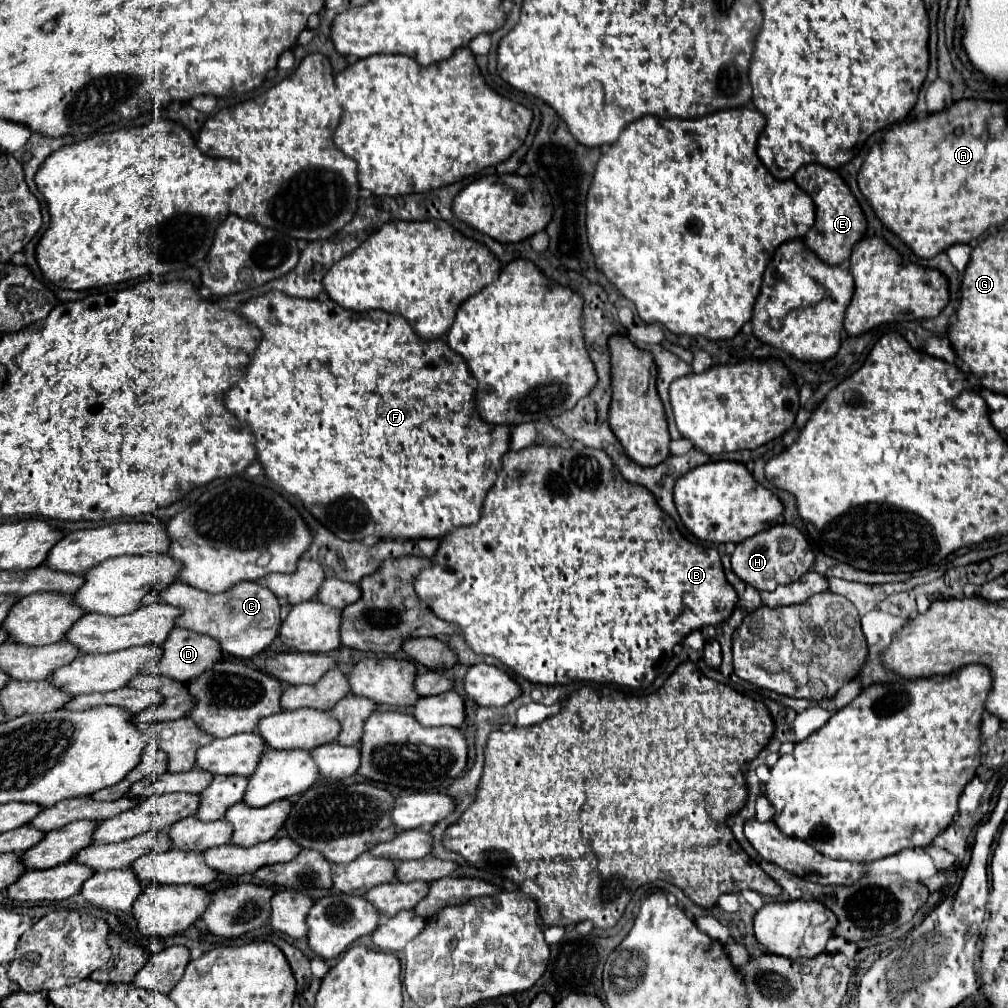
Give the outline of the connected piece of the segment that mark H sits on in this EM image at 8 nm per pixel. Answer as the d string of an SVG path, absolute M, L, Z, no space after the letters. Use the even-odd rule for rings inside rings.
M775 524L735 546L731 554L733 572L757 590L775 590L777 584L791 584L799 580L813 566L813 552L805 536L789 524Z

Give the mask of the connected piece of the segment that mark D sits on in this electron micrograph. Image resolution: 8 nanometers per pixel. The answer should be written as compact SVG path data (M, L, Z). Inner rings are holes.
M173 628L165 644L161 644L161 650L161 658L157 662L149 662L145 672L169 676L181 682L189 682L203 674L221 656L219 644L213 638L183 628Z

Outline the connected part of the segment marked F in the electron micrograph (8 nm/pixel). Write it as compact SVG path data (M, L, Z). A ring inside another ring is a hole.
M267 292L249 298L241 304L239 314L261 330L257 348L249 354L245 376L225 392L223 404L233 412L255 436L257 462L261 462L265 476L271 484L279 486L283 494L301 500L305 510L313 514L325 528L329 528L341 540L363 540L365 536L377 538L441 538L459 526L469 526L479 520L481 504L487 490L493 486L503 454L509 450L509 426L491 426L475 412L473 394L477 388L475 378L469 374L465 360L447 348L445 340L423 340L419 338L405 318L391 316L383 310L353 312L345 310L333 300L301 300L291 298L283 292Z

